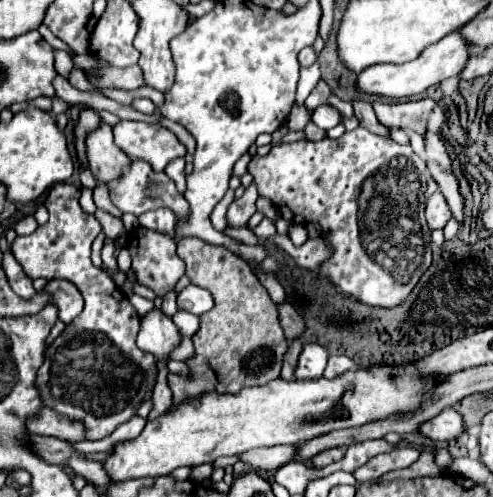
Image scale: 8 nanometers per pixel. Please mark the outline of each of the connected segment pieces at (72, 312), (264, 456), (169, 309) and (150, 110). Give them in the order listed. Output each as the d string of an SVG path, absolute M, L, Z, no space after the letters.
M50 280L44 286L44 292L50 294L50 302L58 308L58 318L64 324L70 324L84 308L82 294L68 280Z
M270 446L270 448L256 448L244 452L240 454L240 458L250 462L252 470L278 470L280 466L294 460L296 452L298 446Z
M170 290L170 292L164 296L164 302L162 302L162 314L166 314L168 318L172 318L176 312L178 312L176 294L174 294L174 290Z
M134 98L132 108L138 112L144 112L144 114L154 114L154 110L156 110L156 106L150 98Z

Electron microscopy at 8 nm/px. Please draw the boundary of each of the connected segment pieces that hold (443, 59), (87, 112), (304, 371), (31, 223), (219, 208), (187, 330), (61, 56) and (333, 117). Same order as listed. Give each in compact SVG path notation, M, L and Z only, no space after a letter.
M452 32L450 36L444 36L438 44L430 44L430 48L424 48L424 52L406 64L372 64L370 68L362 70L356 76L356 90L364 94L376 94L384 98L408 98L414 94L424 92L430 86L440 84L446 78L458 76L466 60L470 56L470 44L460 36L460 32Z
M92 108L80 110L78 120L76 120L76 128L74 128L76 154L78 154L78 162L80 164L88 162L88 158L86 158L86 136L90 132L94 132L96 128L100 128L100 124L102 124L102 118L100 118L100 114L96 110L92 110Z
M306 344L300 358L298 358L294 378L298 378L298 380L322 378L324 368L326 368L326 360L328 360L328 352L320 344Z
M32 216L22 218L22 220L14 226L14 230L16 230L18 236L28 236L28 234L32 234L36 228L38 228L38 224L36 224L36 220L34 220Z
M230 188L230 190L224 194L224 198L216 204L216 208L214 208L212 216L210 216L216 230L224 230L224 228L226 228L226 224L228 224L228 220L226 220L226 210L228 210L228 206L232 204L232 200L234 200L234 190Z
M182 310L182 312L178 312L174 316L174 324L180 328L182 336L192 336L200 328L200 318L196 314L192 314L192 312Z
M56 50L56 52L54 52L54 58L56 58L56 70L58 70L58 74L64 76L64 78L68 78L70 70L74 68L72 58L70 58L66 52L62 52L62 50Z
M318 106L314 110L314 124L322 130L330 130L340 122L340 114L336 110L332 110L330 106Z

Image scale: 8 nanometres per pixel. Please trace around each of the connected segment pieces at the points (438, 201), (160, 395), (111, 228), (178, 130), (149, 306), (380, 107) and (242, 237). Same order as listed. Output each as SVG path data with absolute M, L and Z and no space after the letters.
M440 192L432 194L428 204L426 204L426 222L432 230L442 230L446 226L446 222L452 218L452 212L444 200L444 196Z
M157 361L158 368L158 380L156 380L156 386L154 386L154 396L152 396L152 402L154 402L154 408L148 416L148 420L154 420L158 418L160 414L164 414L166 410L170 410L172 406L172 392L166 384L166 374L169 373L167 363L164 361Z
M96 210L96 214L94 214L96 218L102 218L102 224L104 224L104 232L108 234L108 236L116 236L116 232L118 232L118 220L112 216L112 214L108 214L108 212L104 212L104 210Z
M162 117L160 124L171 130L182 144L187 148L187 153L194 154L196 142L193 136L180 124L172 122L165 117Z
M132 294L128 300L130 300L130 304L138 310L140 316L146 316L146 312L152 312L152 310L154 310L154 302L152 302L152 300L146 300L146 298L138 296L138 294Z
M412 100L412 102L398 102L398 104L382 104L376 102L374 110L378 120L386 128L410 128L412 132L424 136L428 130L428 114L434 110L436 102L426 100Z
M246 227L226 228L224 234L226 234L226 236L232 236L232 238L251 246L257 245L259 242L259 239L254 235L254 233Z

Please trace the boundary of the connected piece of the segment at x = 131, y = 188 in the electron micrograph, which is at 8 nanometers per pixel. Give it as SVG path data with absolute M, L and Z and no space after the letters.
M132 160L130 168L126 168L122 172L118 182L112 186L110 200L122 214L130 212L134 216L140 216L140 214L144 214L148 210L154 210L154 208L170 208L176 214L176 218L186 216L186 212L190 212L184 196L178 194L174 180L170 180L164 172L154 172L150 168L150 164L146 164L142 160Z

